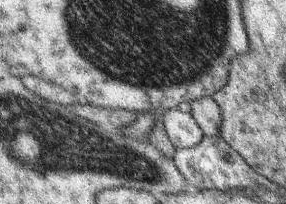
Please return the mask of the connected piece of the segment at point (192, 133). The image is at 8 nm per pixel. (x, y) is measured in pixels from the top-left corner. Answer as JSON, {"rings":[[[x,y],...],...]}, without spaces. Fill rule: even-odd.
{"rings":[[[174,107],[164,113],[163,120],[166,134],[176,149],[195,148],[206,136],[192,112],[185,113]]]}

